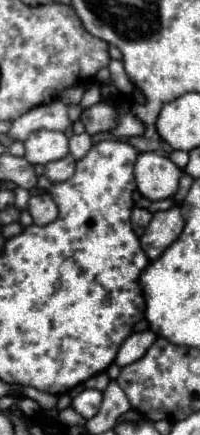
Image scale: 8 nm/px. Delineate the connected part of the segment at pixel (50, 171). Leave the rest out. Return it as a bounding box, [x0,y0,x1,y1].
[45,155,75,183]

